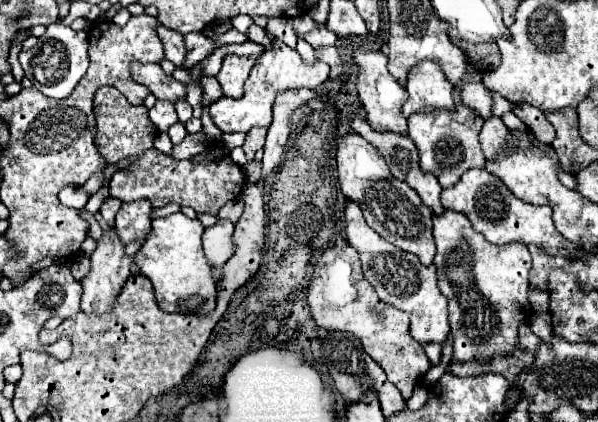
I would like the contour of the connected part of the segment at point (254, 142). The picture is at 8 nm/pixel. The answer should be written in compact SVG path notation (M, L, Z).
M252 128L248 134L246 134L246 140L242 144L242 150L246 152L248 160L254 160L254 154L256 150L260 150L264 146L264 136L266 136L266 128Z

